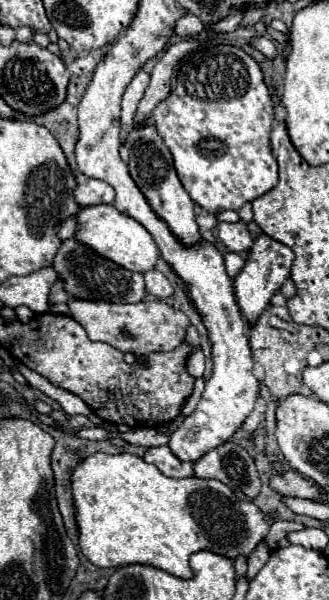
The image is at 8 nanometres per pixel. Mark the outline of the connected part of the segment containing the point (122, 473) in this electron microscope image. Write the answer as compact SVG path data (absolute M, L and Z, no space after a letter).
M91 454L81 460L73 472L73 506L77 510L79 548L85 558L99 568L127 566L127 564L149 564L161 568L177 578L191 578L189 556L199 550L211 550L229 558L239 554L249 556L251 550L265 538L269 524L263 512L253 502L241 502L235 494L219 480L201 478L167 478L153 464L143 462L133 454Z

